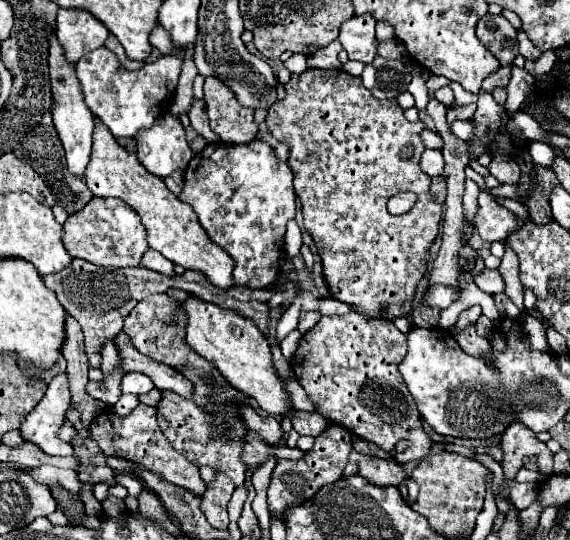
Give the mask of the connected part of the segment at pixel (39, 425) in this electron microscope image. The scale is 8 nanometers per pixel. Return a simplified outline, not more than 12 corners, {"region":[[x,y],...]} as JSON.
{"region":[[68,375],[50,381],[22,423],[22,437],[48,455],[72,455],[56,437],[68,405]]}

